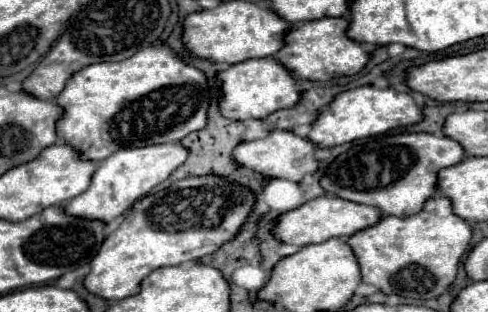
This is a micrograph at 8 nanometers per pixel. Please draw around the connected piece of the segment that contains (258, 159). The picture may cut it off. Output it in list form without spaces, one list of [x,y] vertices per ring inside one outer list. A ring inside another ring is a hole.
[[[273,130],[269,136],[265,136],[261,140],[251,140],[251,142],[239,144],[233,150],[233,156],[241,166],[261,172],[265,176],[301,182],[303,176],[315,174],[319,170],[319,160],[315,158],[315,150],[317,150],[317,146],[313,142],[309,142],[307,138],[301,138],[287,130]]]

